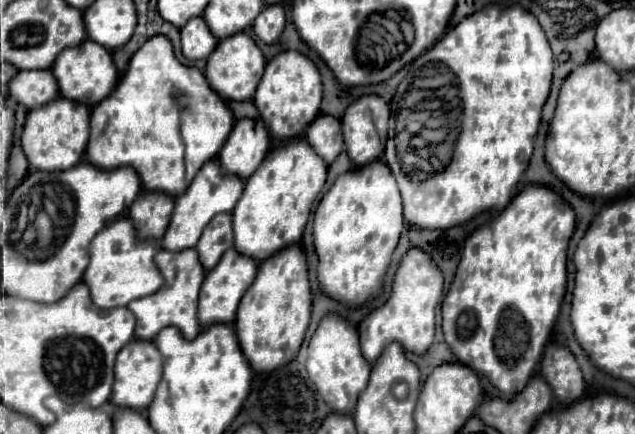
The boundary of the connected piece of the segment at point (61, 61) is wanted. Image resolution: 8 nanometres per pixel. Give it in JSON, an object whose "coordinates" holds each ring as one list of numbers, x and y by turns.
{"coordinates":[[91,39,83,41,83,45,75,45,75,49,63,49,51,71,55,73,63,97,85,103,89,107,95,107,99,101,103,101,115,89,119,77,115,63,111,61,111,51,103,49,103,45,95,45]]}

